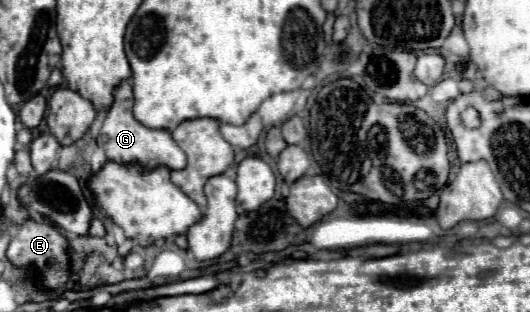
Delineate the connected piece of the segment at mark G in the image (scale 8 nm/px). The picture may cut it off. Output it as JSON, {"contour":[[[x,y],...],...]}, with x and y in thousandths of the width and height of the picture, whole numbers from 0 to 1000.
{"contour":[[[230,256],[215,288],[215,327],[200,365],[200,385],[185,429],[185,468],[200,487],[204,513],[215,519],[268,519],[279,538],[291,532],[317,532],[321,545],[343,545],[351,532],[351,500],[340,481],[340,468],[325,449],[325,429],[317,417],[287,417],[268,404],[249,372],[249,276],[242,256]]]}

